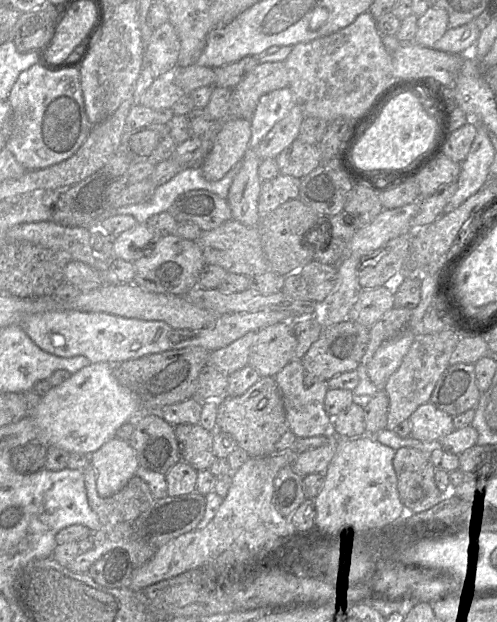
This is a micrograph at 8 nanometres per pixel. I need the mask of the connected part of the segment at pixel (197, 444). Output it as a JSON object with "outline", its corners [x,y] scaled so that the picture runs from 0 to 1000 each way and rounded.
{"outline":[[[360,682],[350,686],[368,741],[396,757],[416,756],[435,740],[427,723],[429,696],[402,682]]]}

